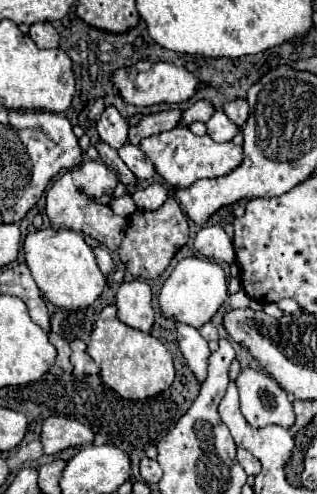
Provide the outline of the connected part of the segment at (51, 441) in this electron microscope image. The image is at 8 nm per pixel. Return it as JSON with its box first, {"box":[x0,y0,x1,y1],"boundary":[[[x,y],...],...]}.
{"box":[41,416,95,454],"boundary":[[[51,416],[43,422],[41,442],[43,442],[45,454],[59,454],[67,448],[87,446],[93,440],[95,440],[95,434],[91,432],[91,428],[87,428],[85,424],[73,418]]]}

